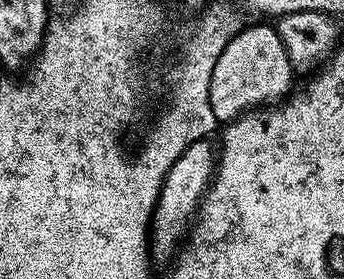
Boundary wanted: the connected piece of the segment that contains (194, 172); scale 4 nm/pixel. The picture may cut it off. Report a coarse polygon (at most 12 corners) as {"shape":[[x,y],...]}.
{"shape":[[191,143],[167,171],[149,234],[168,262],[215,172],[215,149]]}

